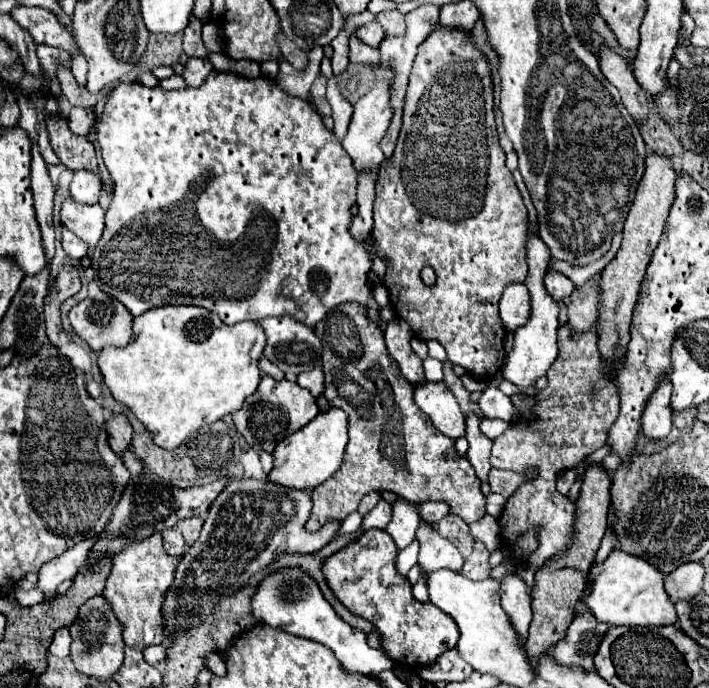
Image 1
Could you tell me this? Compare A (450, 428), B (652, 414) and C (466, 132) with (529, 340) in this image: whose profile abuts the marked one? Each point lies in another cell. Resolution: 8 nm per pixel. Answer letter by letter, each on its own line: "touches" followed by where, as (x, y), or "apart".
A: apart
B: apart
C: touches (525, 257)

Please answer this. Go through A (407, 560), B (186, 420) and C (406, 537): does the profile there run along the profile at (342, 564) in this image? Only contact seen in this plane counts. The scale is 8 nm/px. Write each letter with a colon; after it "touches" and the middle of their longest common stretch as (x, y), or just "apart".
A: touches (395, 567)
B: apart
C: touches (392, 539)

